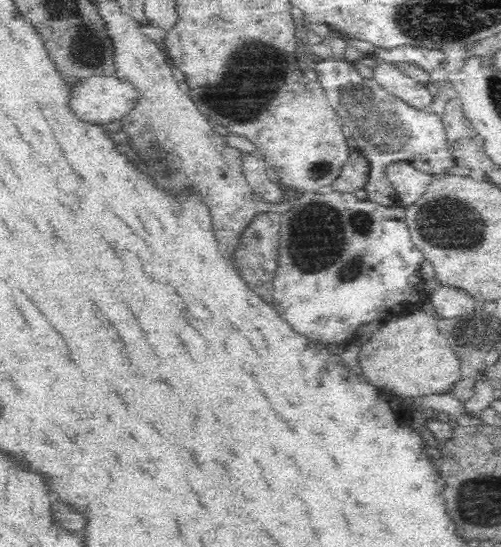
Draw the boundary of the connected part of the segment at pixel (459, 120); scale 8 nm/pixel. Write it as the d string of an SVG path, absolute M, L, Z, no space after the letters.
M455 95L447 101L446 113L442 115L442 126L449 144L453 144L458 139L479 138L472 123L466 117L462 109L462 101Z

